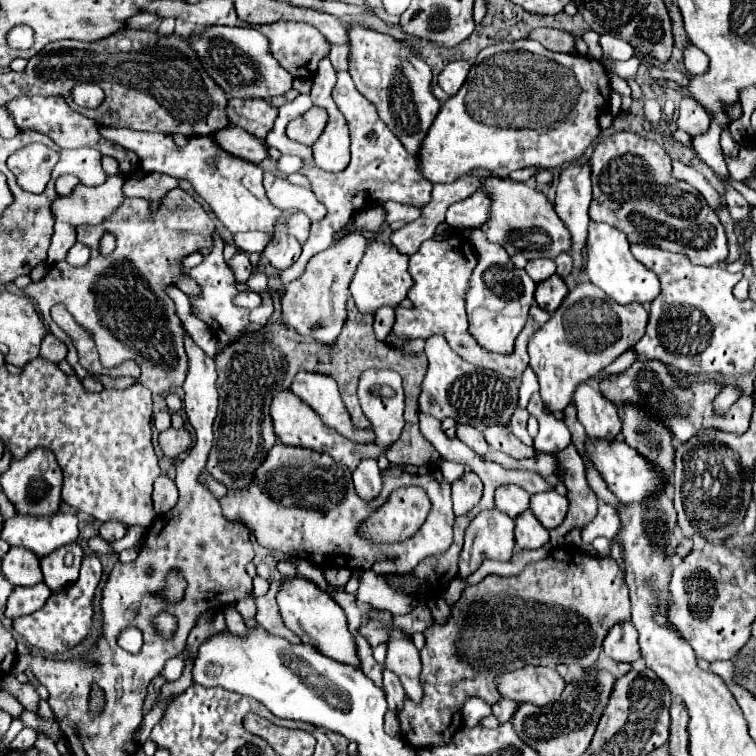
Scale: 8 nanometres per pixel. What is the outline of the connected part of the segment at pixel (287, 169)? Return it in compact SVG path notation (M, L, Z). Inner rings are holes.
M283 155L277 161L277 169L283 174L296 173L299 170L297 167L297 157L293 155Z

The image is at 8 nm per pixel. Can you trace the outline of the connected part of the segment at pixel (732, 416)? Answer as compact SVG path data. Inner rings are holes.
M640 358L636 360L628 370L620 374L606 376L600 382L600 392L614 404L624 404L624 402L634 402L638 406L650 408L654 416L660 420L666 420L670 424L670 430L674 432L674 438L680 442L690 440L702 430L716 428L724 432L746 432L750 416L752 416L752 406L754 406L754 396L742 396L738 402L734 402L724 414L716 414L714 410L714 398L720 394L722 384L718 382L704 382L704 384L692 384L690 388L678 388L672 372L660 362L660 360L646 360Z

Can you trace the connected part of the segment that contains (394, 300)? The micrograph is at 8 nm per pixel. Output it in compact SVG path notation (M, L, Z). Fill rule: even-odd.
M372 240L362 262L358 264L358 270L350 284L350 292L360 312L376 312L382 306L398 306L406 298L410 286L412 276L408 274L408 256L402 256L392 244Z

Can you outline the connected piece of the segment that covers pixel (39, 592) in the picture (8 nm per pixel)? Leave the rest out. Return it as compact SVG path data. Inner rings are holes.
M44 582L36 584L34 588L14 588L14 592L6 604L6 616L10 620L14 620L18 616L32 614L46 604L50 594L52 592L50 592L50 588L46 588Z

